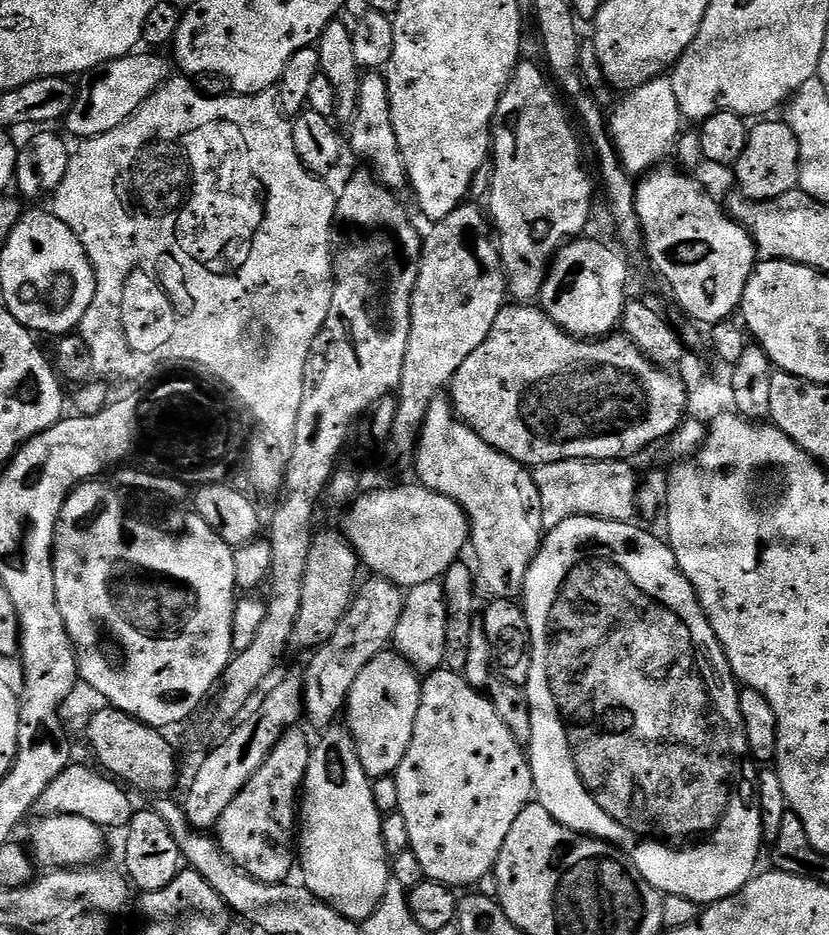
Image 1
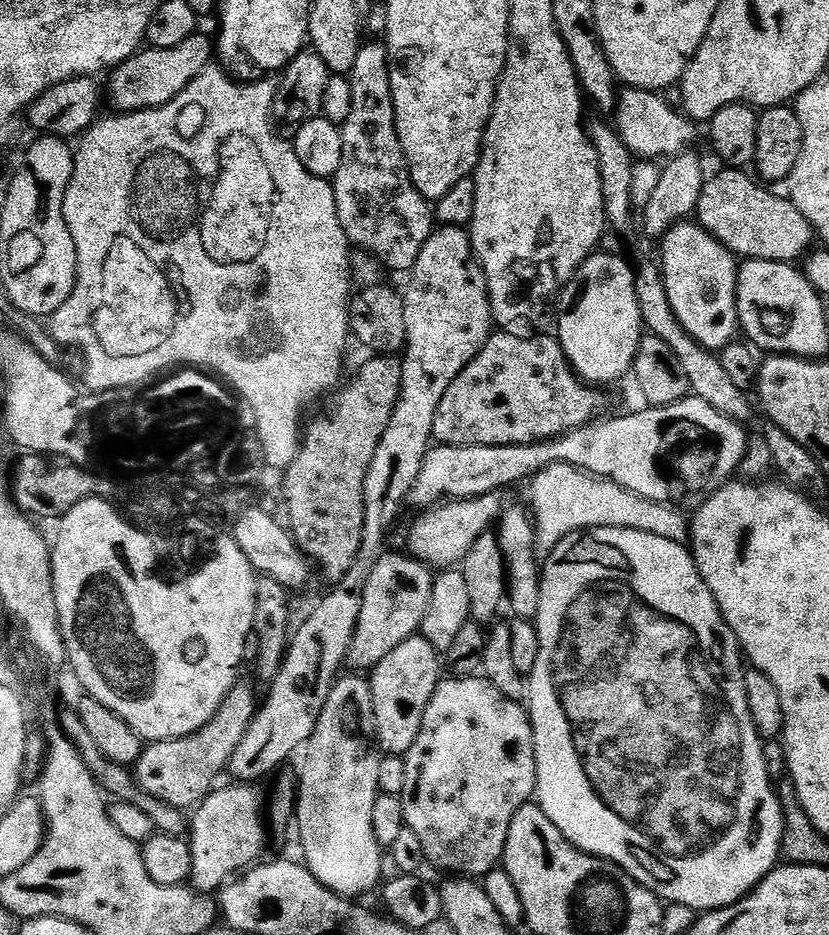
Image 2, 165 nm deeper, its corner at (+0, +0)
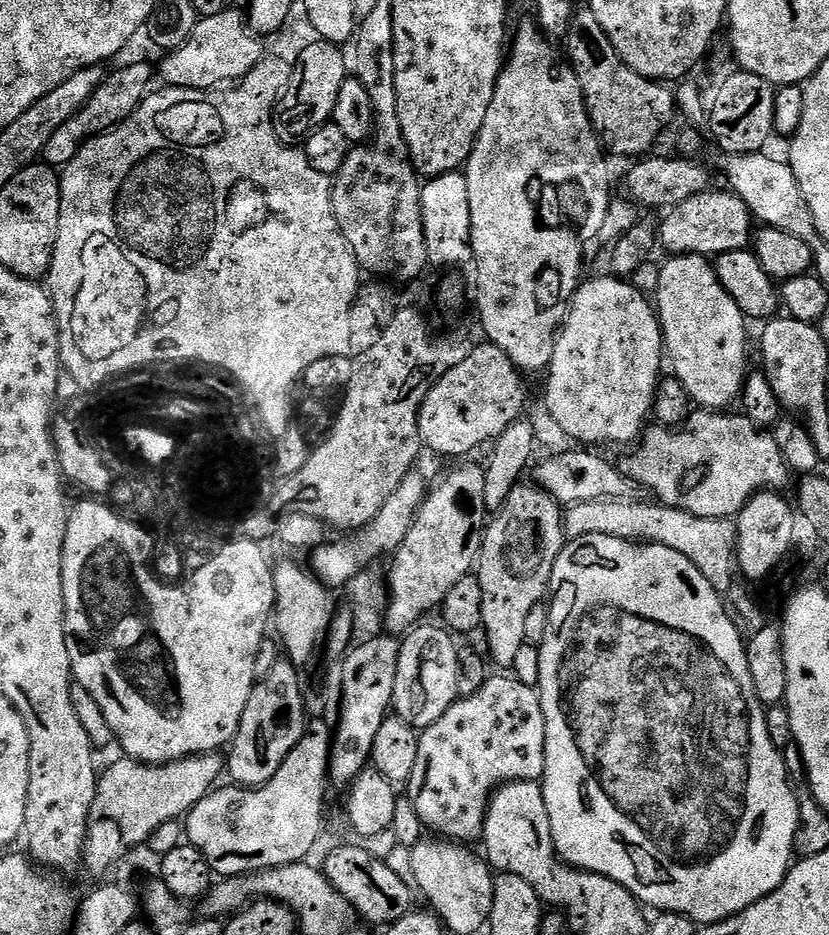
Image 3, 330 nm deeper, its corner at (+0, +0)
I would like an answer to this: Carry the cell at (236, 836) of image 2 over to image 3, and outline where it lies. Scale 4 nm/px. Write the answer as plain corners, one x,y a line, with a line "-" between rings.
313,719
310,730
286,754
286,762
278,766
278,774
259,788
243,786
217,787
198,802
186,817
186,840
206,858
217,877
247,876
253,872
265,872
268,868
281,868
309,859
312,847
320,836
324,824
324,795
330,789
330,759
333,729
324,720

